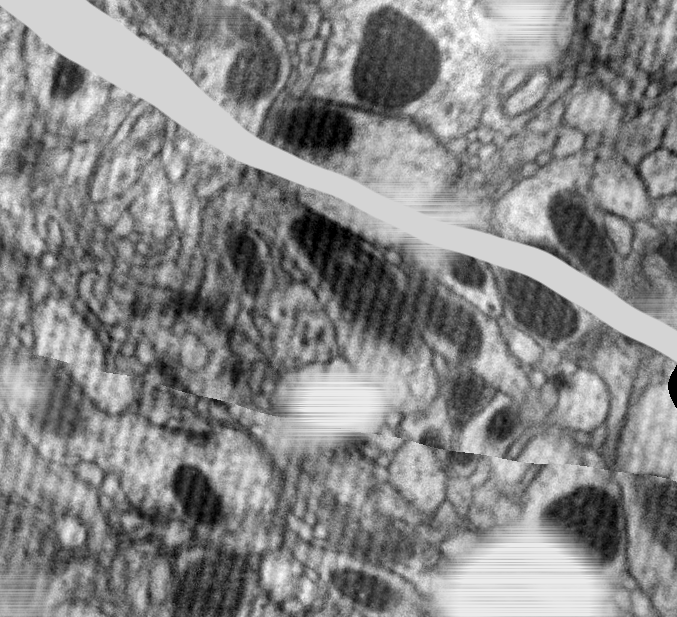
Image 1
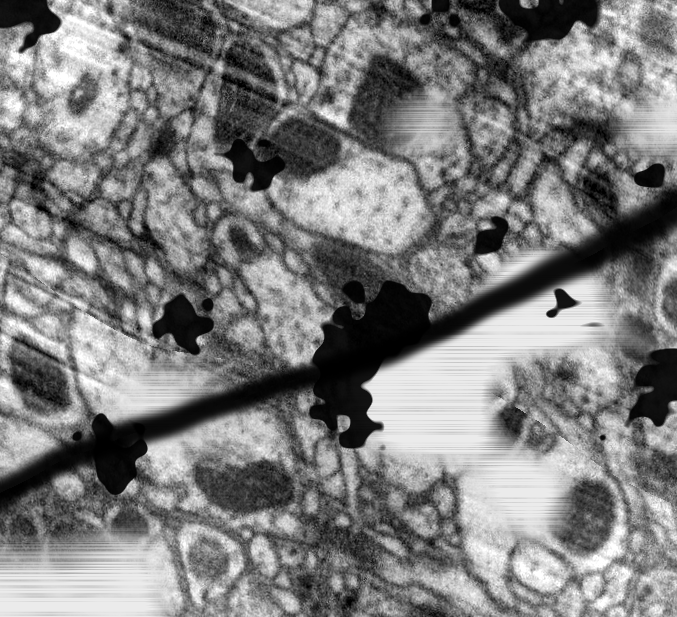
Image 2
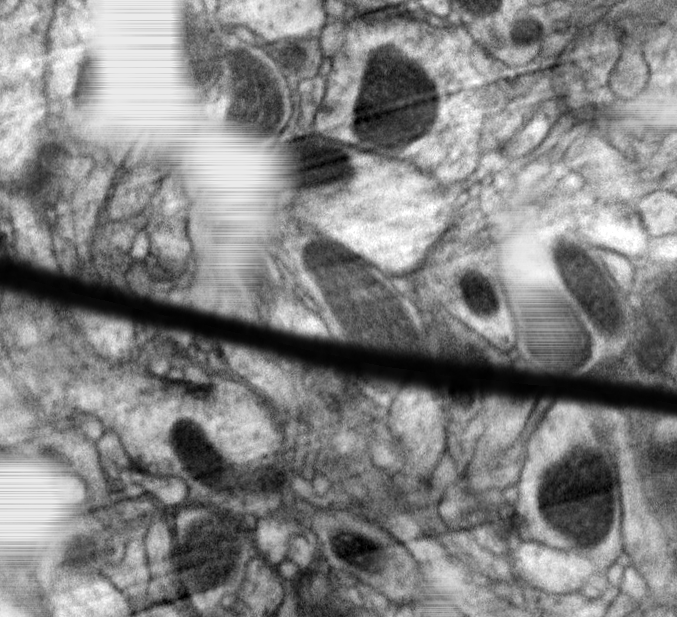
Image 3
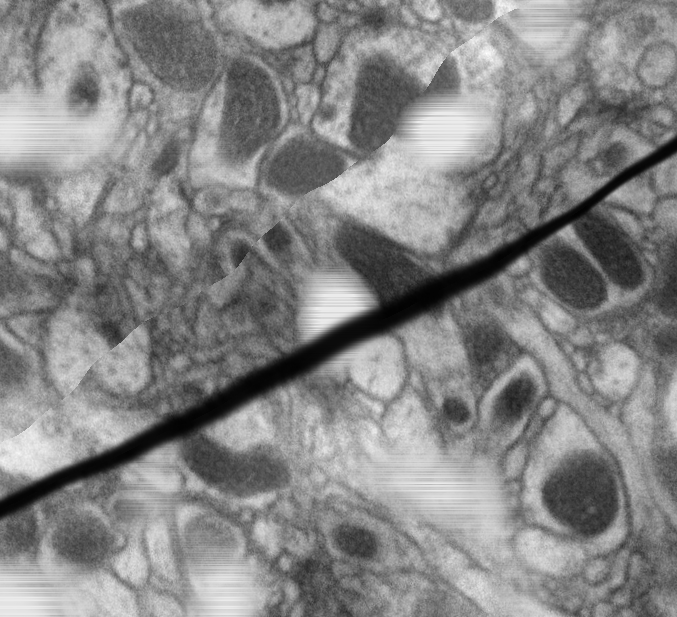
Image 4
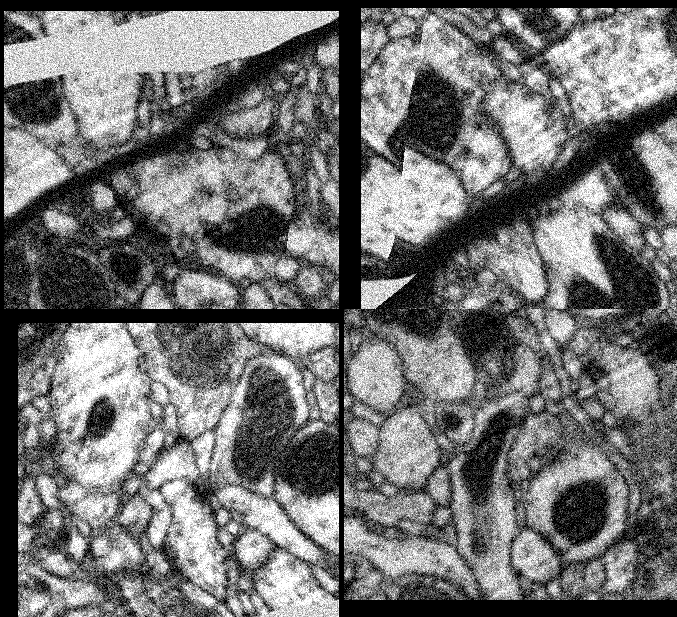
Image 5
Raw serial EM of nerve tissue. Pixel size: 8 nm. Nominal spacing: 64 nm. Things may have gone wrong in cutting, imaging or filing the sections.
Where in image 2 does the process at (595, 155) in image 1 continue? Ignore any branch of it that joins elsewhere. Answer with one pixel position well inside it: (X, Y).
(562, 221)

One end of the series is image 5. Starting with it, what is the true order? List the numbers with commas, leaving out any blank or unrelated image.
5, 2, 4, 3, 1

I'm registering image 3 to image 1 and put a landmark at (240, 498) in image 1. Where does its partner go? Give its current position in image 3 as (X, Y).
(238, 453)

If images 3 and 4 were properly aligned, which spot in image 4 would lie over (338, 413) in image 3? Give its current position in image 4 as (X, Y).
(331, 411)

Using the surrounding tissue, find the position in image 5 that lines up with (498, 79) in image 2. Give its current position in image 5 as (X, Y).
(540, 77)

